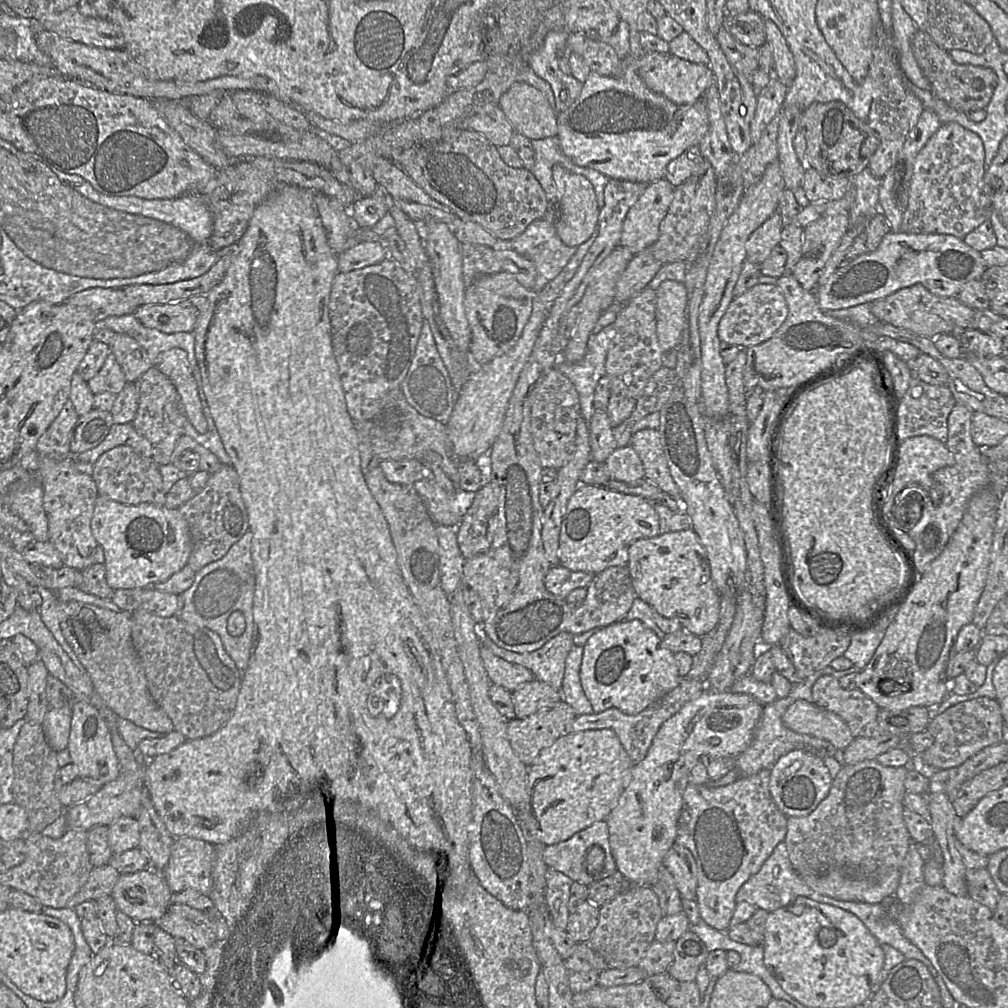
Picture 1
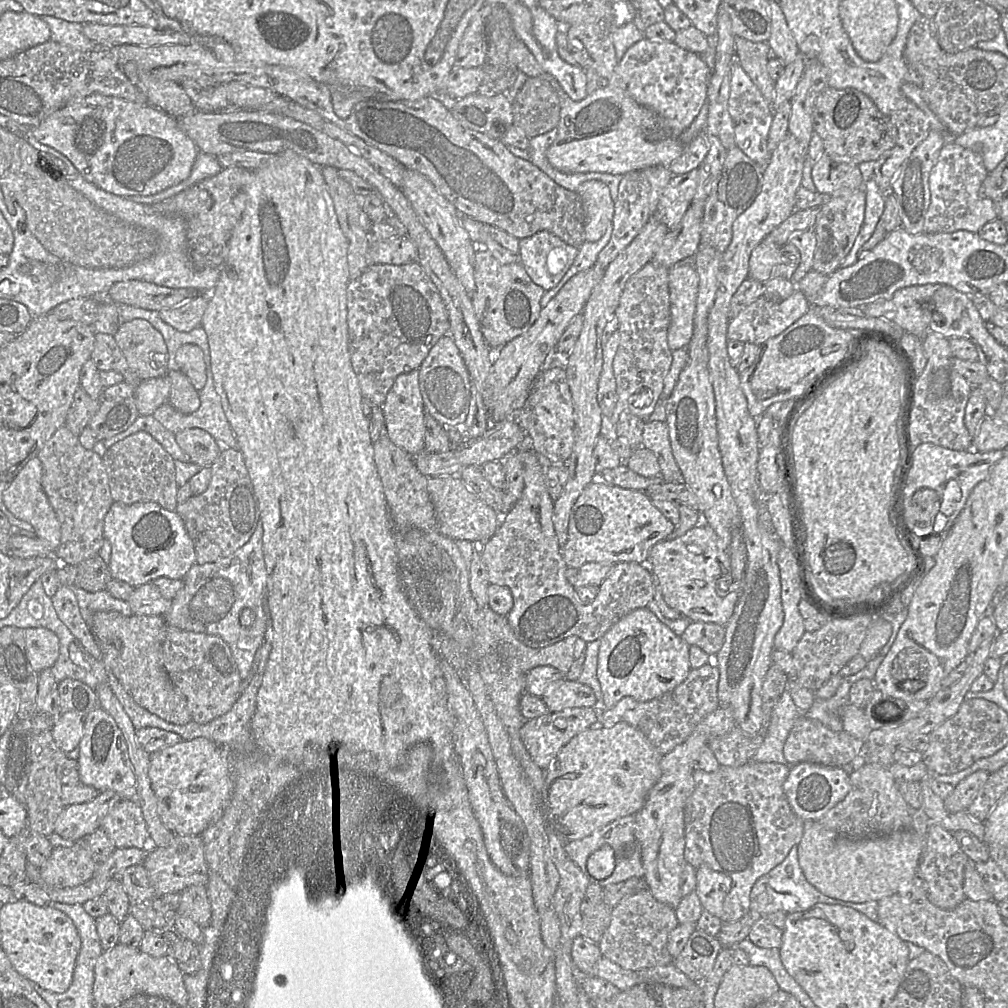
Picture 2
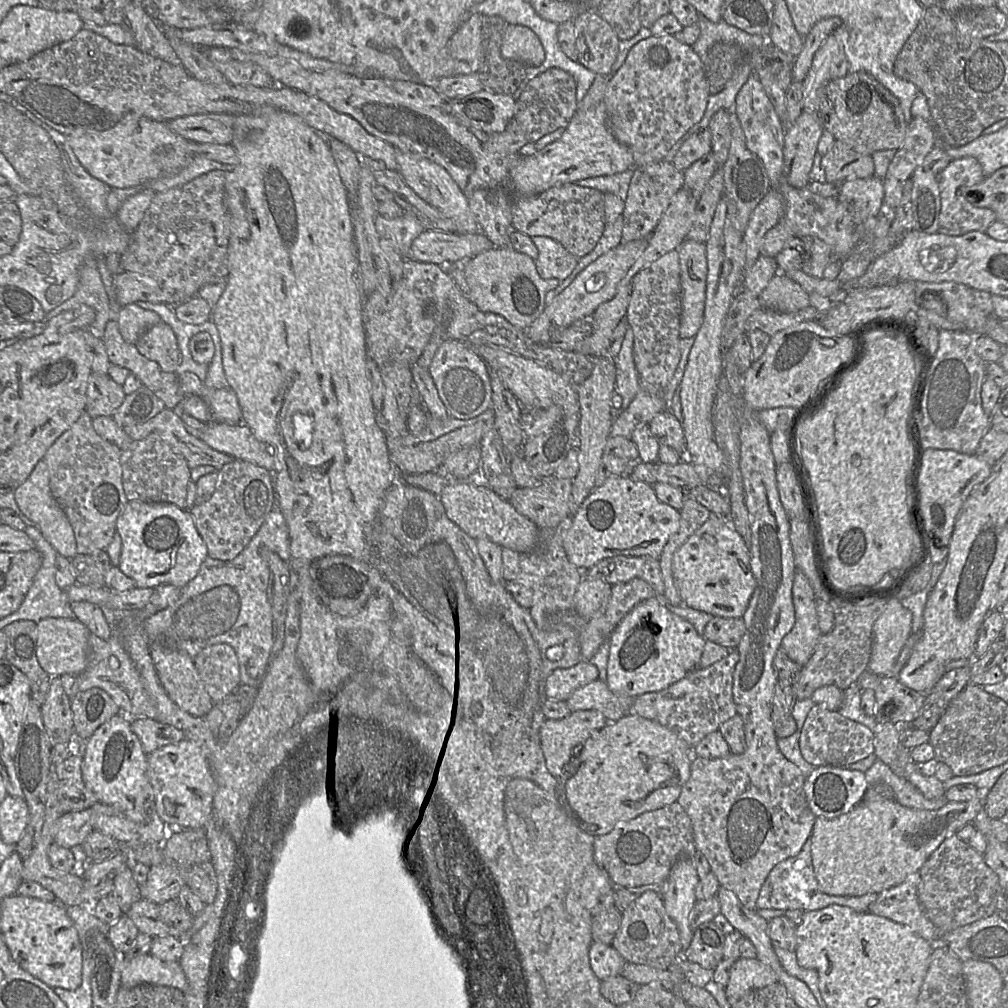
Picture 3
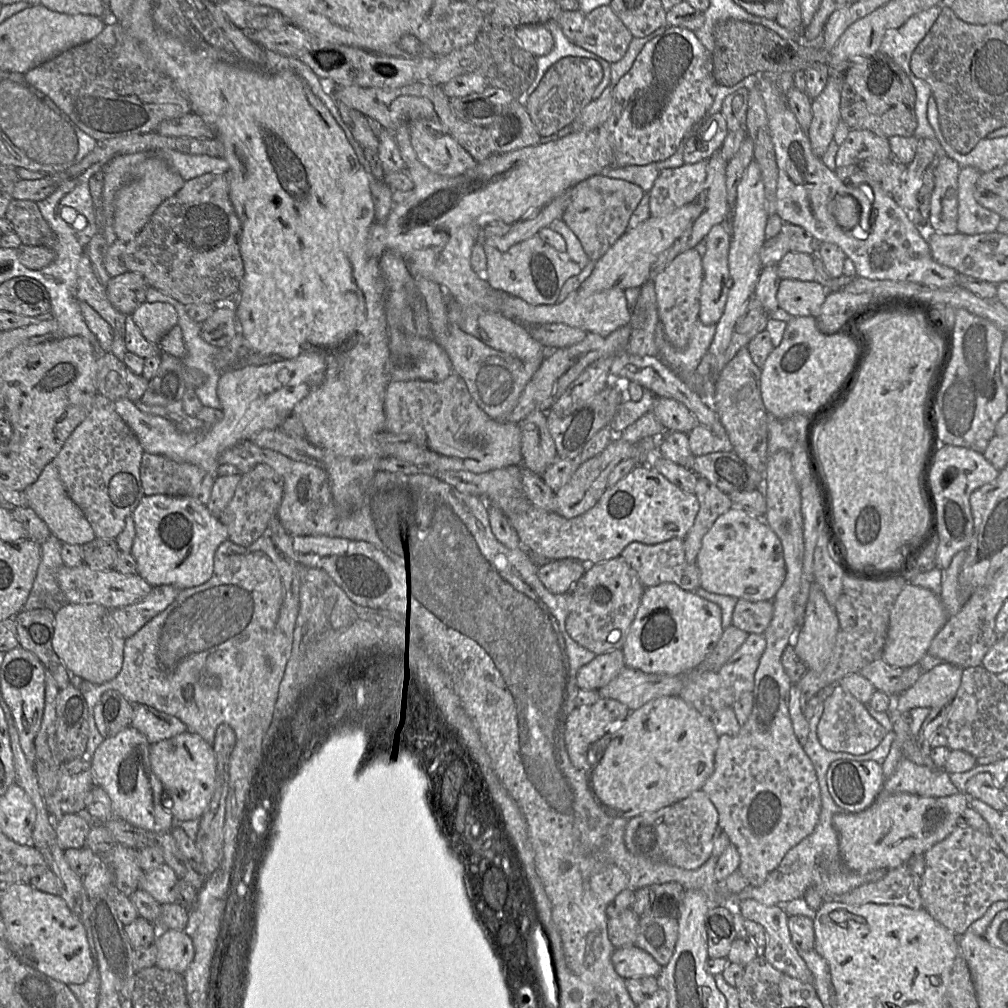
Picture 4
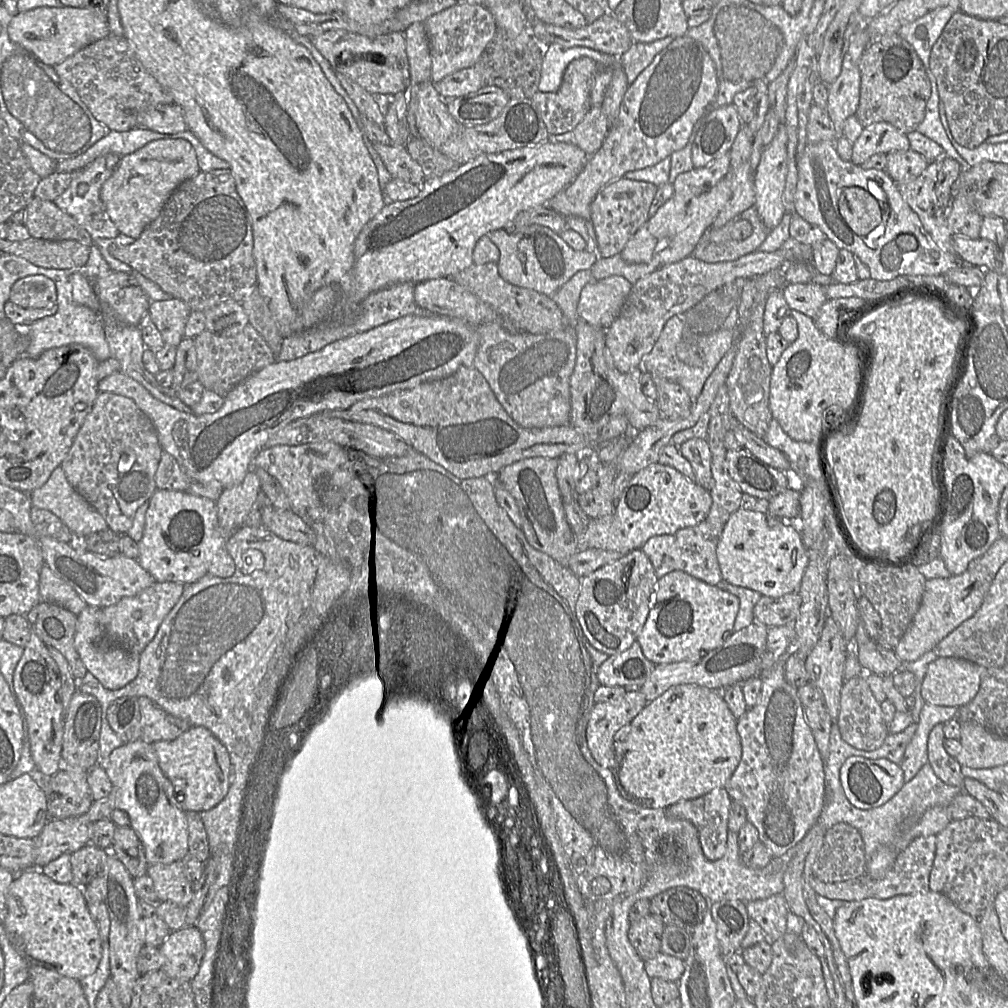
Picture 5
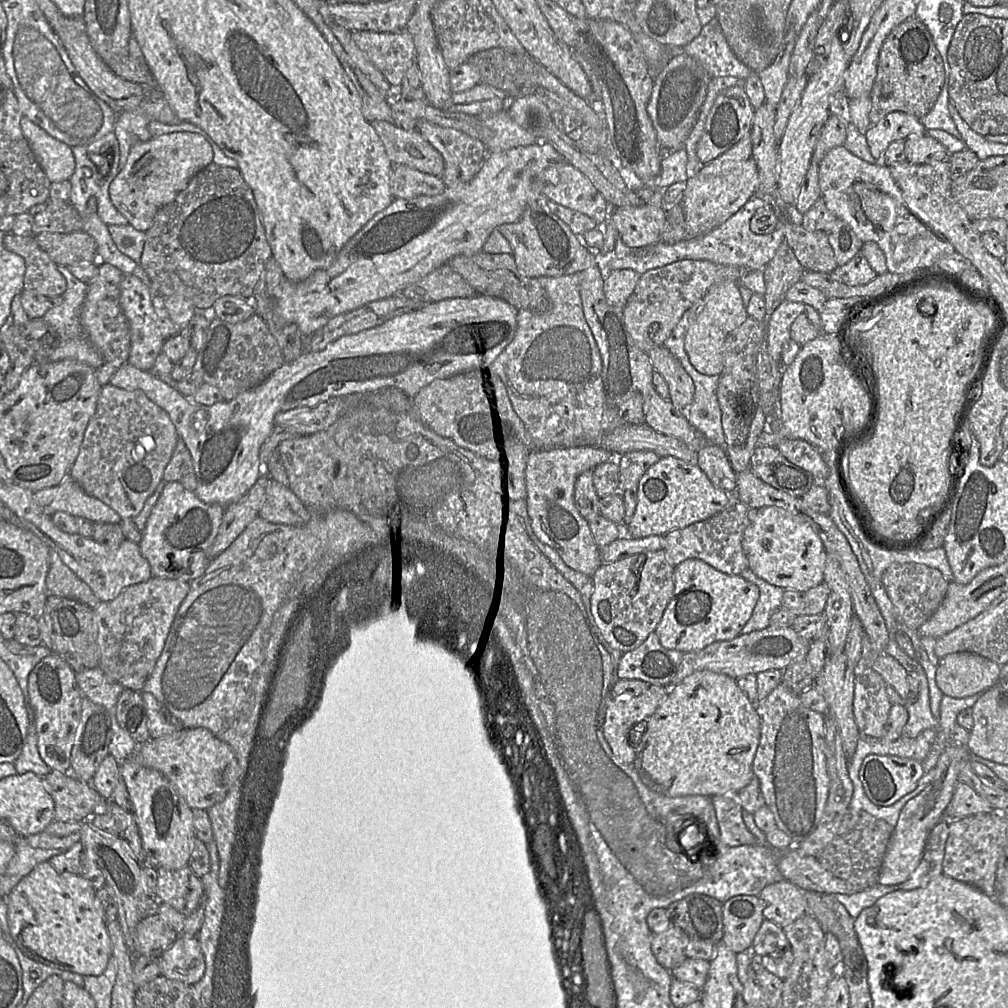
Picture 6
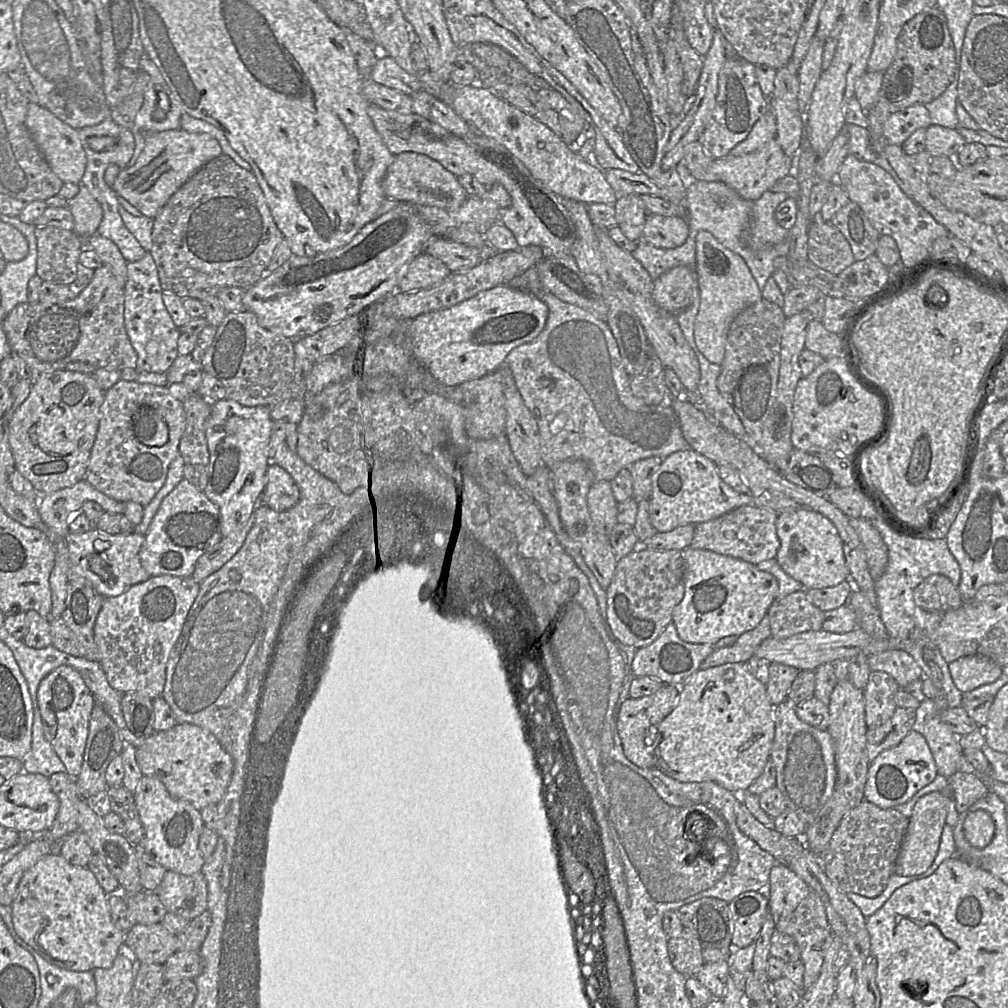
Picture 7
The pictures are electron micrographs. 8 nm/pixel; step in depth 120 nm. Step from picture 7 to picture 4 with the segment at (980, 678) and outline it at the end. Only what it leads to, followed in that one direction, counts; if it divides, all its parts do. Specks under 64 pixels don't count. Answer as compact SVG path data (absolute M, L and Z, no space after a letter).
M946 662L922 673L913 686L897 696L898 709L910 711L948 706L961 684L963 671L963 668Z

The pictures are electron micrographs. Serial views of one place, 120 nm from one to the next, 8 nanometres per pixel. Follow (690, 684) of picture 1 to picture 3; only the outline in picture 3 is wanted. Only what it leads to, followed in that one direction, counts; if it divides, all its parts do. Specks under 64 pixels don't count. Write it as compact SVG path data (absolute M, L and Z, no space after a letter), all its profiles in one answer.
M731 650L728 656L706 668L697 668L678 682L657 691L634 698L628 715L653 720L673 731L688 746L695 747L709 733L736 714L733 700L733 672L738 653Z

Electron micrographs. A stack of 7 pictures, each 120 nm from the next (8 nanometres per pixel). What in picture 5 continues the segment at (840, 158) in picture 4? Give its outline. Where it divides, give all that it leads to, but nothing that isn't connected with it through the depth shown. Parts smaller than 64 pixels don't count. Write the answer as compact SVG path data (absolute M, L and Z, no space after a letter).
M877 122L863 129L853 143L851 162L861 165L878 153L906 151L910 149L907 134L902 133L888 122Z

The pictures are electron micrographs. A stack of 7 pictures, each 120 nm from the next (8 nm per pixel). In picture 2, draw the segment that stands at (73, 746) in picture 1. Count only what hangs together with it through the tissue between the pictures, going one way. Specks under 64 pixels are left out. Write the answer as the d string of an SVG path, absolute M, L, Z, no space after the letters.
M98 708L87 714L83 719L83 725L84 731L78 746L79 757L77 759L80 782L99 792L110 790L122 799L135 799L136 777L125 739L114 719L103 709Z

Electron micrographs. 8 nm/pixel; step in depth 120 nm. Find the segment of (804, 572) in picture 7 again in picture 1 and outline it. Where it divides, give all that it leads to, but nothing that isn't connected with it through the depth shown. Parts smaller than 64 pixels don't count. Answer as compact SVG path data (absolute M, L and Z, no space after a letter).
M692 529L663 533L635 541L629 546L629 568L637 598L648 603L657 613L677 620L684 630L702 636L710 632L719 621L721 595L711 577L707 551Z

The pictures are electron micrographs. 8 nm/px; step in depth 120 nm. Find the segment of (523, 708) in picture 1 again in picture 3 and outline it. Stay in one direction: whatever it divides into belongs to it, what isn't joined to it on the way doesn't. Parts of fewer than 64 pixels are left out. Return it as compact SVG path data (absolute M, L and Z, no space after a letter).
M598 679L580 687L566 700L572 712L597 710L609 722L617 721L628 715L633 702L634 697L615 694L604 680Z

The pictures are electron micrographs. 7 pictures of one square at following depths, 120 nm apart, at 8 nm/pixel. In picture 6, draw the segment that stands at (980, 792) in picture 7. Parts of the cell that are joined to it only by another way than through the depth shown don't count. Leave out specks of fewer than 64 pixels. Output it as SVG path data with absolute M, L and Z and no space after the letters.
M959 783L956 786L956 789L954 791L954 796L947 807L945 813L944 813L944 820L949 820L949 823L960 821L966 817L974 816L977 814L990 814L992 812L992 807L990 803L981 797L975 790L973 790L971 787L969 787L966 784Z

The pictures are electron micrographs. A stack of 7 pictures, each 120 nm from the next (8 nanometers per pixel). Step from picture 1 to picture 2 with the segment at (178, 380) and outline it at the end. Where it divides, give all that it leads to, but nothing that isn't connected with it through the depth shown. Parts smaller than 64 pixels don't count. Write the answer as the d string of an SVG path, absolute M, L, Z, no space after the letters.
M185 344L177 350L175 359L179 371L187 376L195 390L199 392L207 380L203 350L195 344Z

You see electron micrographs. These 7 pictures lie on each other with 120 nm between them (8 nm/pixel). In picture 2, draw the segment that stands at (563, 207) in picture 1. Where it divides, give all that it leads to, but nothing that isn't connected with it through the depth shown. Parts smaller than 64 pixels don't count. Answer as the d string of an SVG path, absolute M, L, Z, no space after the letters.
M598 180L584 181L577 188L585 213L585 241L595 242L612 226L614 202L609 188Z

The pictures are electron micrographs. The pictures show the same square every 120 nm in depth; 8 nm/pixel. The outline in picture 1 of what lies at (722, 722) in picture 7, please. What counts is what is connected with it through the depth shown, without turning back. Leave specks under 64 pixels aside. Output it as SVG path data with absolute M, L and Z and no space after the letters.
M611 729L573 732L558 738L551 746L543 749L534 763L528 766L527 796L519 811L516 811L524 836L526 837L527 833L529 833L544 845L550 845L569 839L577 832L589 827L595 822L606 820L610 812L616 807L621 794L630 782L631 771L634 764L635 763L621 744L617 734Z

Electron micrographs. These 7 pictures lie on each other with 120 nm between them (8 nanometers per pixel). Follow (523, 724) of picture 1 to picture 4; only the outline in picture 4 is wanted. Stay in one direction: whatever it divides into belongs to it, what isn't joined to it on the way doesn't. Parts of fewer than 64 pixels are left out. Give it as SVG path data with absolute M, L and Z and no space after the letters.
M600 698L591 705L576 707L565 722L565 745L574 766L584 771L594 767L588 762L589 747L607 733L614 732L630 713L630 709L625 704L610 698Z

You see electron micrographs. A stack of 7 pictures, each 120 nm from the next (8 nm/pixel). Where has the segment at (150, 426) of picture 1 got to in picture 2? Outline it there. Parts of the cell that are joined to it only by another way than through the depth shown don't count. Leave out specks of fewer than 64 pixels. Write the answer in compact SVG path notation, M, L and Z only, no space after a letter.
M168 368L165 376L170 382L168 403L183 414L191 414L200 406L198 391L181 371Z

